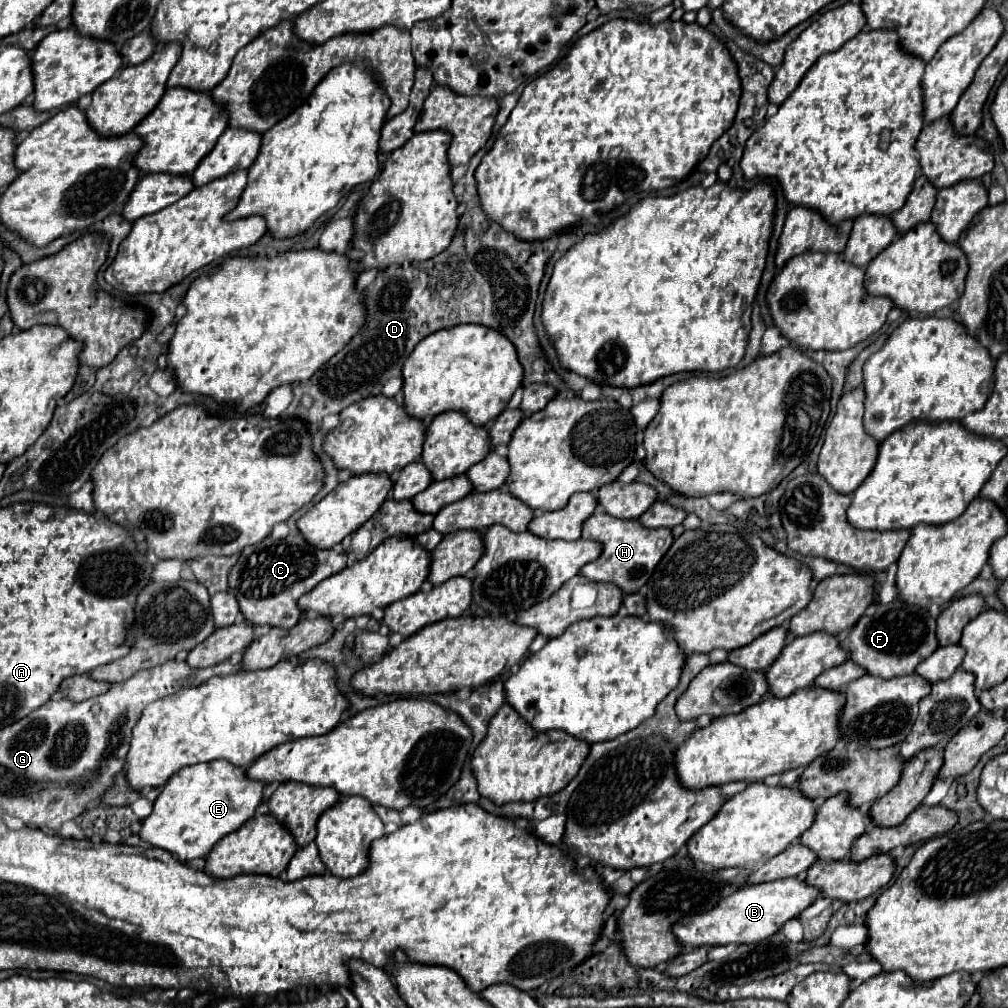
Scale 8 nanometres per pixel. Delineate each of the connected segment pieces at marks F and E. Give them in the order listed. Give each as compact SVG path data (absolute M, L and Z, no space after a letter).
M895 599L887 605L879 605L875 613L863 615L851 629L849 637L841 643L841 647L849 653L849 659L863 667L869 675L893 679L901 675L911 675L923 659L927 659L937 649L935 637L935 619L927 609L905 605Z
M221 759L185 767L175 773L157 795L151 815L141 823L139 839L175 853L181 863L195 857L205 857L213 843L239 829L247 819L253 817L255 807L261 801L261 791L263 785L259 781L249 781L243 769Z

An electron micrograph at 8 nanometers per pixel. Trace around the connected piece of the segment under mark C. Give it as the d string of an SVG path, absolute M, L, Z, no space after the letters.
M293 523L289 535L295 537L285 537L279 541L267 537L261 543L245 547L229 573L229 591L235 595L239 611L251 625L271 625L291 629L301 615L301 611L297 609L297 599L307 591L311 591L323 579L347 567L349 557L345 553L331 553L333 549L323 551L311 547L293 527Z

